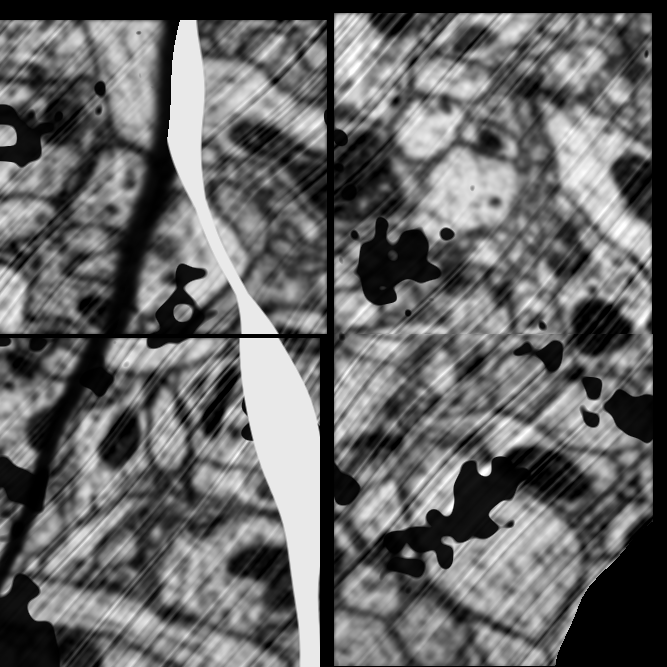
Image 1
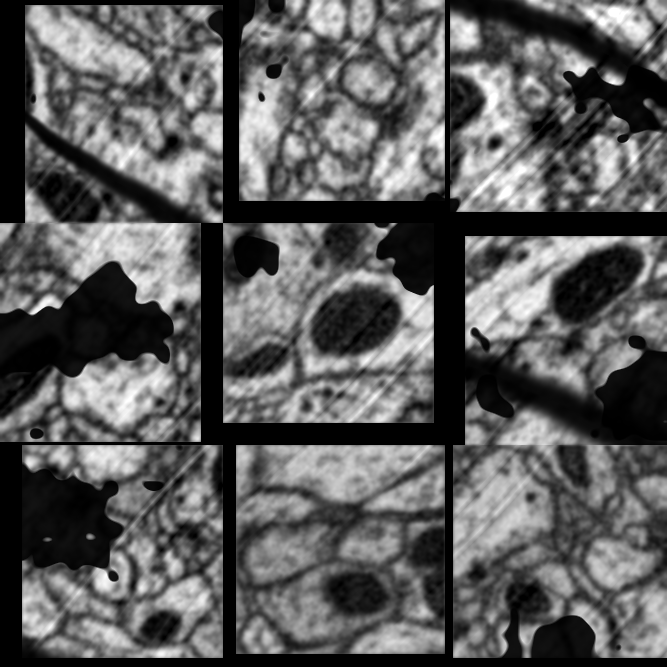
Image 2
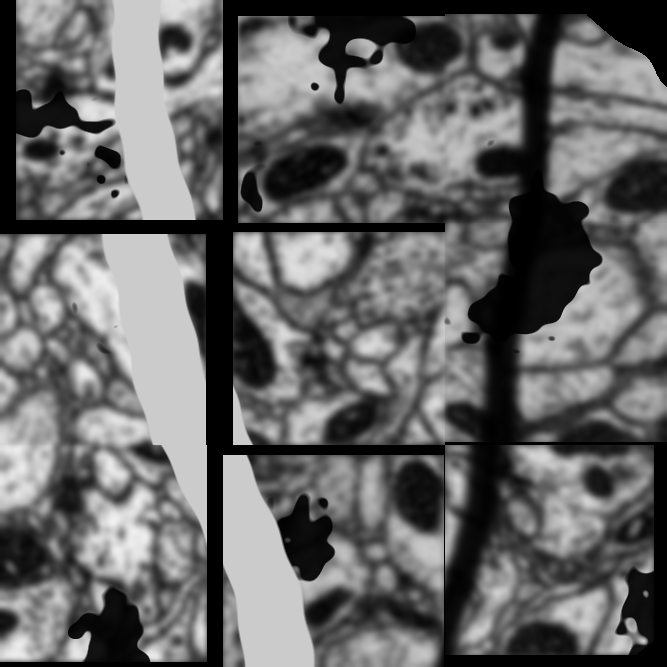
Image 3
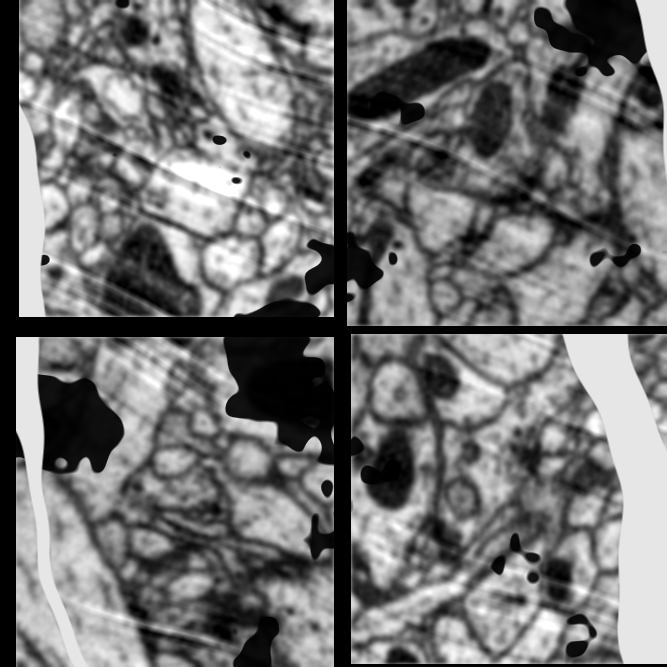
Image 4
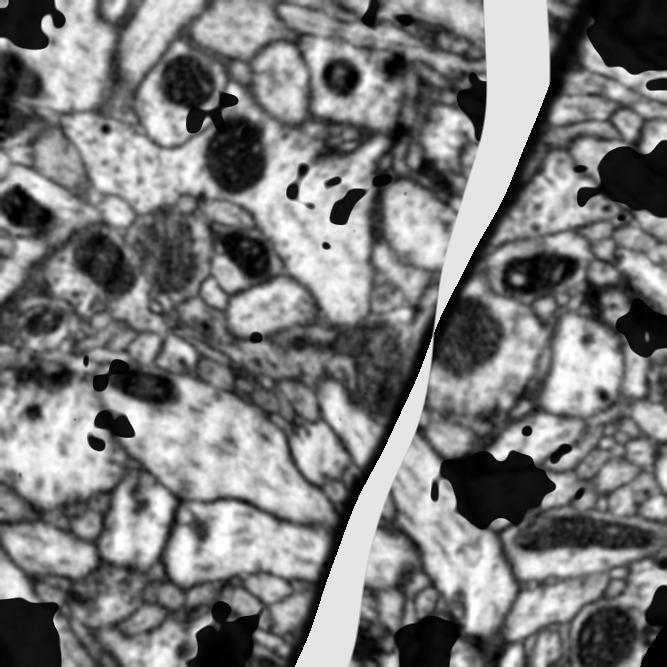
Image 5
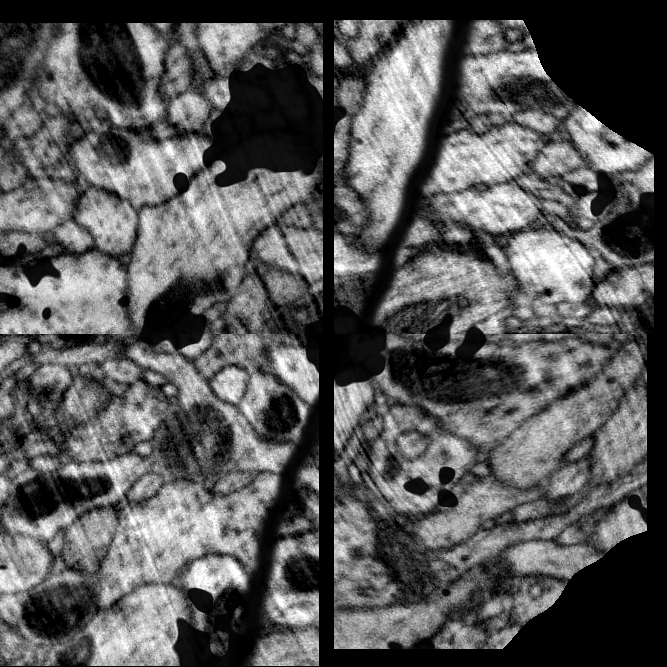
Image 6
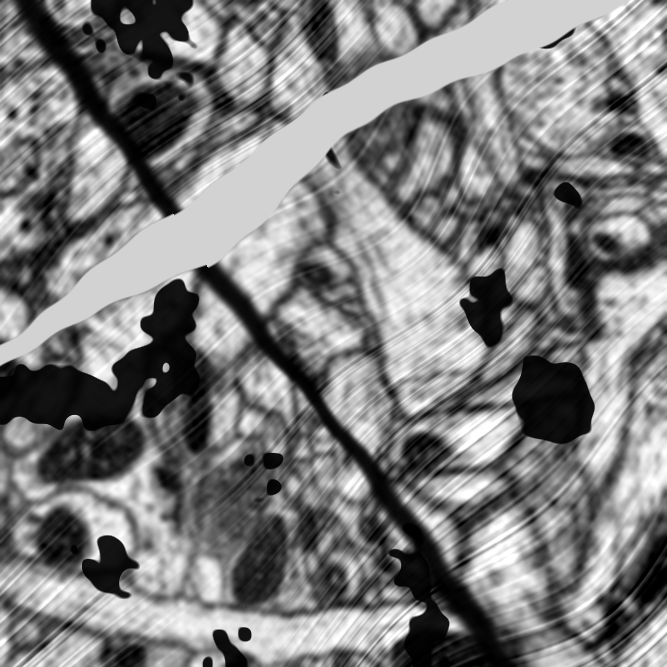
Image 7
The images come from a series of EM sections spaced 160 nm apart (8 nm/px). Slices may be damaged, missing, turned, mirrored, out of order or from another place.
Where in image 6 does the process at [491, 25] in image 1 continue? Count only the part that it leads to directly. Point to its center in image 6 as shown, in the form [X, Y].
[144, 172]

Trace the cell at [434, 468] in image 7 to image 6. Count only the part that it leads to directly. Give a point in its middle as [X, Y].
[112, 226]

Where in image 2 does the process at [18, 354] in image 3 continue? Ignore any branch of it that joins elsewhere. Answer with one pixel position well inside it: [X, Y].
[328, 170]

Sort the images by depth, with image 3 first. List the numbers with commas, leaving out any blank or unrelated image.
3, 2, 1, 4, 6, 5, 7

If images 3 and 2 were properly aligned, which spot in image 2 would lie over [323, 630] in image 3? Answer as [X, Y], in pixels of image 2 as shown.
[138, 107]

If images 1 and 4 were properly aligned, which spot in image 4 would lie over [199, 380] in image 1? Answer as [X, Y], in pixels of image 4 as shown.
[506, 631]

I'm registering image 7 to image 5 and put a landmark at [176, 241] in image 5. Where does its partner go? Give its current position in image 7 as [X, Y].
[224, 472]

